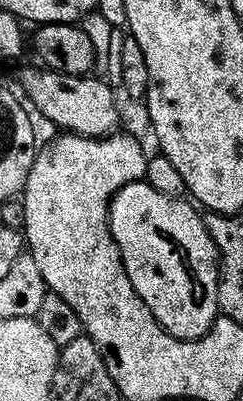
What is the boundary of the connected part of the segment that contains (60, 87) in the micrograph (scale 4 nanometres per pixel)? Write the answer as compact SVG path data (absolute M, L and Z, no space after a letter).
M29 68L21 74L22 93L27 100L31 100L30 105L35 112L37 110L45 119L61 128L59 130L89 139L105 139L120 129L118 126L121 116L113 94L114 89L108 81L97 76L71 76L48 68L39 68Z

